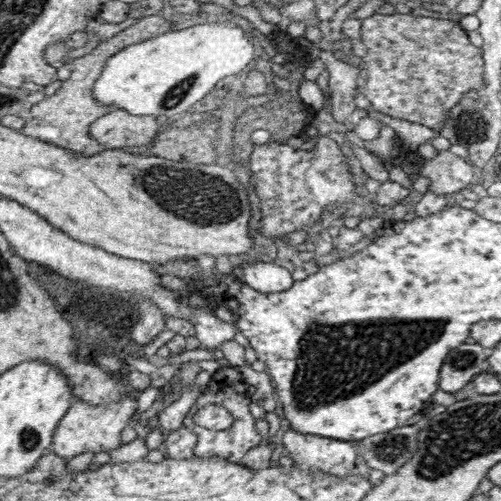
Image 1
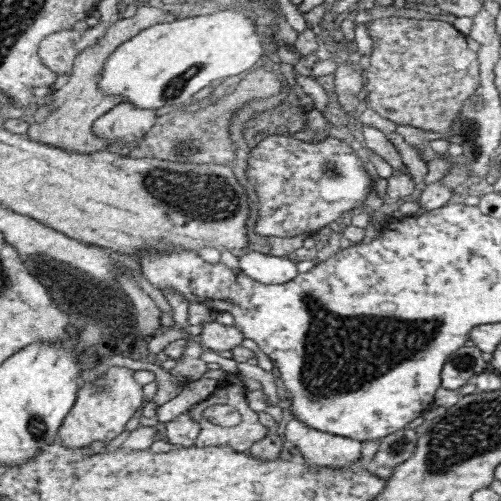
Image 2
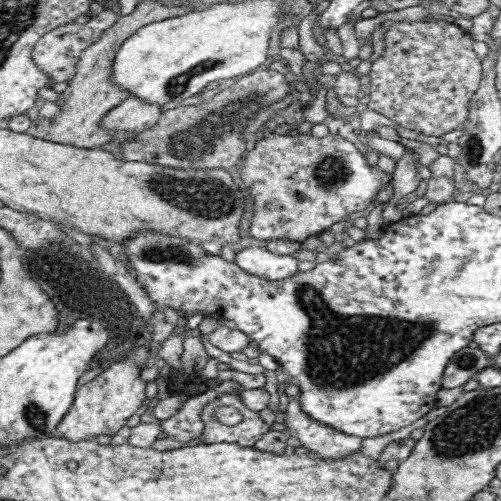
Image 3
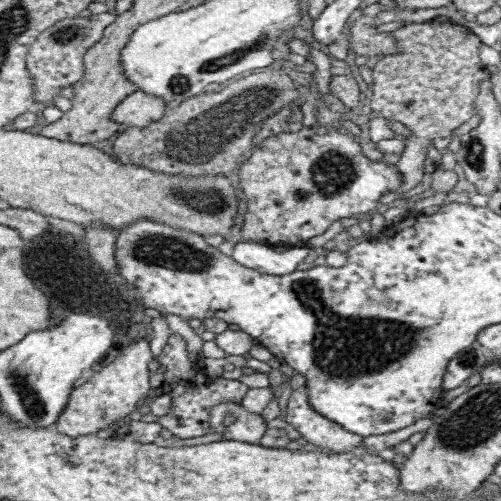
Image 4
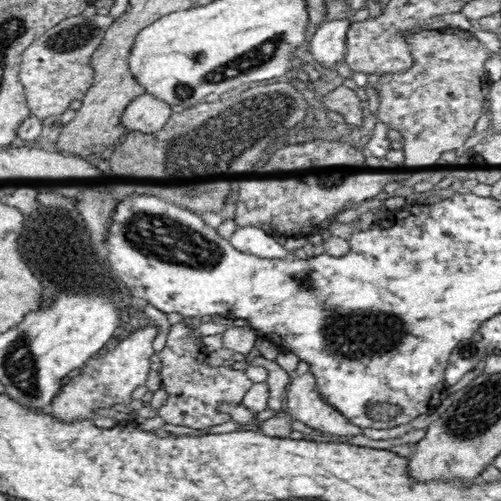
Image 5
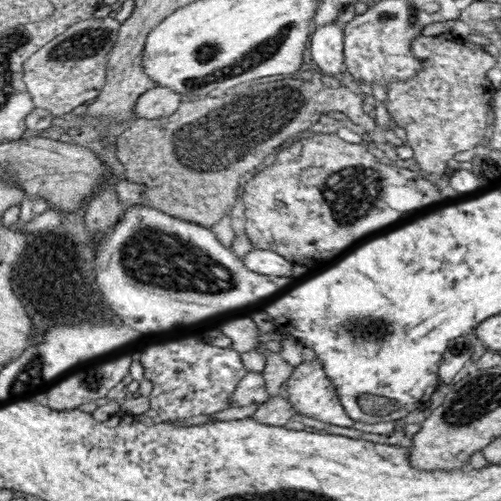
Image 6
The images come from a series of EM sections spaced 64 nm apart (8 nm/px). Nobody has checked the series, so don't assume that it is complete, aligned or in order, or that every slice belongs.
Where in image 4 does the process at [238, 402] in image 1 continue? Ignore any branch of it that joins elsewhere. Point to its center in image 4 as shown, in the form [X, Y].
[248, 427]

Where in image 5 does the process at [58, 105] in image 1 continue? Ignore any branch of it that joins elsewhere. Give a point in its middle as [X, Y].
[98, 125]

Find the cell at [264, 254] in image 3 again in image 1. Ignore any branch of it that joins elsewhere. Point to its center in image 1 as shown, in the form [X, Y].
[262, 276]

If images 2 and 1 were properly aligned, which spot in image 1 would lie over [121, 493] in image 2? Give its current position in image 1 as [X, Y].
[117, 498]

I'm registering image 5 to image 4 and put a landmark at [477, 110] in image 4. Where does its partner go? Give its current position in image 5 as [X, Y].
[478, 120]

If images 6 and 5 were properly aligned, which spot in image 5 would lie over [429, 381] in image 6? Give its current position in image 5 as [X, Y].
[438, 384]

